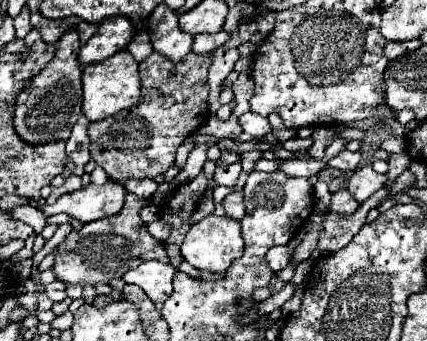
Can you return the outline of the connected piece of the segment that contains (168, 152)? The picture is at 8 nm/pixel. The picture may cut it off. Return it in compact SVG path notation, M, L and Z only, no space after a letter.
M152 53L140 63L142 99L128 111L120 111L104 121L94 121L88 127L90 155L106 171L112 181L154 179L174 163L174 153L180 143L196 133L208 117L208 67L212 55L188 53L182 61L172 63L162 53Z

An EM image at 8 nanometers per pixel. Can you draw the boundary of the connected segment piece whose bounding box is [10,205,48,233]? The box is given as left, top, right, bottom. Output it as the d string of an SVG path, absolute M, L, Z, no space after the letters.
M26 205L26 207L16 207L16 209L14 209L14 211L10 211L10 213L12 213L12 217L14 217L14 219L28 223L36 233L40 233L40 231L44 229L46 219L48 219L46 215L42 215L42 211L40 211L40 209L30 207L30 205Z

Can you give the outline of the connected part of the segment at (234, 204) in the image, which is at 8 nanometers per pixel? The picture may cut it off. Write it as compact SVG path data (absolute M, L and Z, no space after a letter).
M232 191L230 195L226 195L224 201L222 201L222 207L224 207L224 211L226 211L228 217L242 219L242 217L244 217L244 201L242 201L242 193L240 193L240 191Z

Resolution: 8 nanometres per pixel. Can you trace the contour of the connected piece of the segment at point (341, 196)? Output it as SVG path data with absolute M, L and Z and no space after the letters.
M340 189L338 193L332 195L332 201L330 201L330 209L328 211L338 211L338 215L350 215L358 207L360 207L360 203L356 199L352 199L346 189Z

